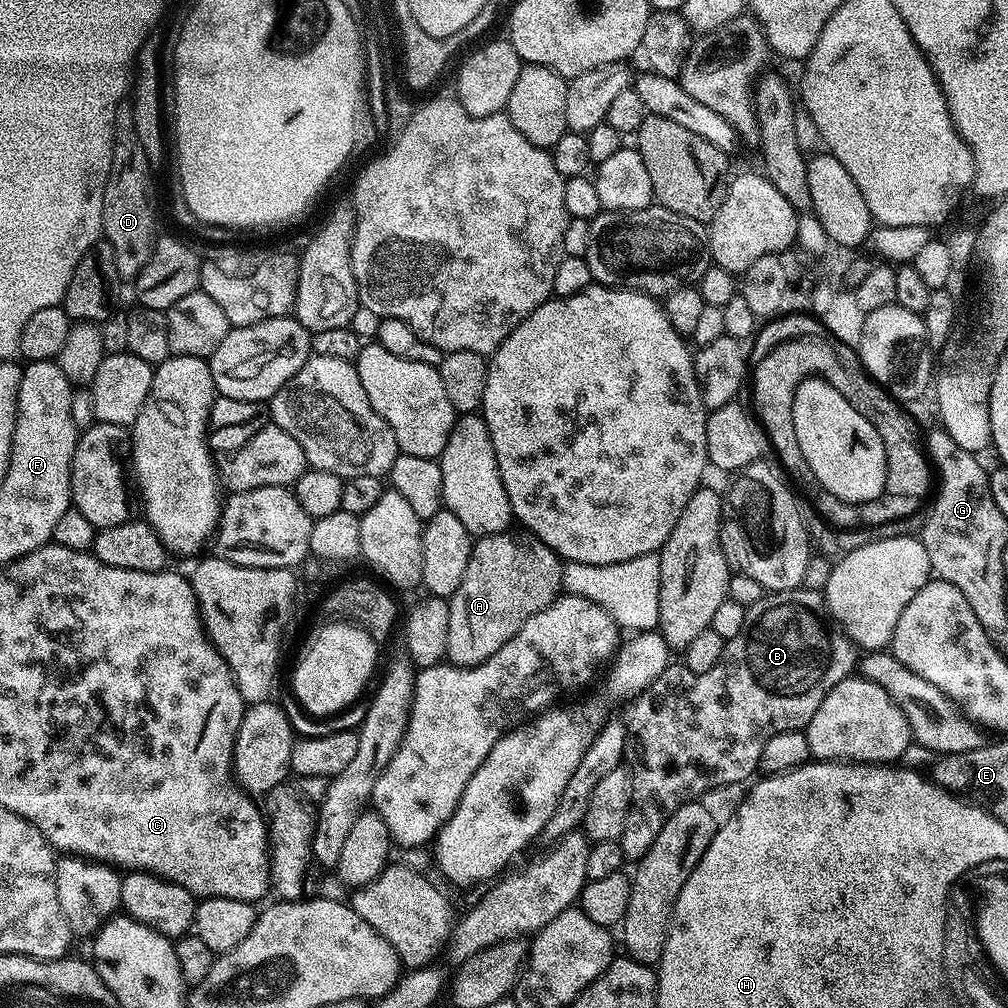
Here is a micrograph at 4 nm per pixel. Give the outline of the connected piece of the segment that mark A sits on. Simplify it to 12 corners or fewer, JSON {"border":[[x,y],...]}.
{"border":[[531,532],[479,537],[448,600],[446,656],[473,668],[561,595]]}

